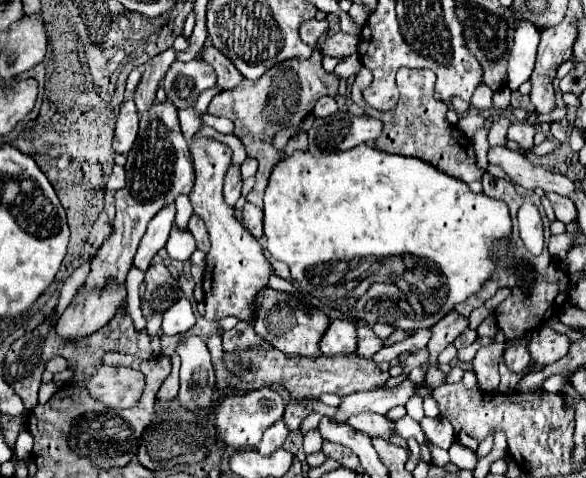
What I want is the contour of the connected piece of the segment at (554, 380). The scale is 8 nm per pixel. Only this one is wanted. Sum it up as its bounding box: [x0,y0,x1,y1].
[542,375,569,393]

